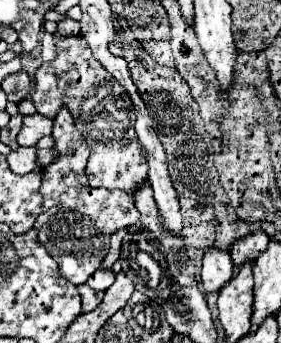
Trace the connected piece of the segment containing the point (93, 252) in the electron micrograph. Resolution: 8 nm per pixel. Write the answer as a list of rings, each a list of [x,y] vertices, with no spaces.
[[[60,109],[56,115],[52,137],[56,139],[54,147],[60,157],[42,171],[40,191],[44,191],[44,211],[36,219],[34,229],[38,231],[38,241],[58,263],[60,275],[70,283],[80,285],[86,283],[96,269],[100,269],[102,259],[108,253],[110,235],[120,227],[134,225],[140,213],[134,205],[132,193],[122,189],[94,189],[84,183],[84,169],[90,149],[66,109]]]

